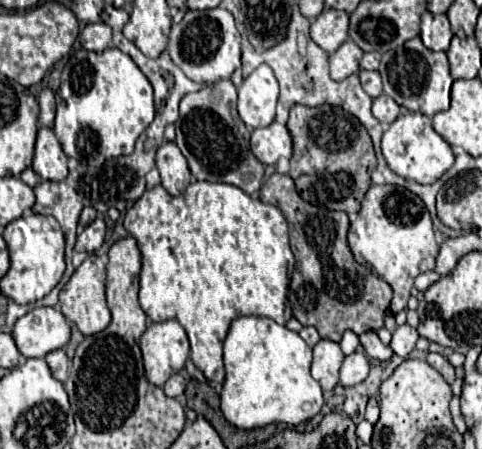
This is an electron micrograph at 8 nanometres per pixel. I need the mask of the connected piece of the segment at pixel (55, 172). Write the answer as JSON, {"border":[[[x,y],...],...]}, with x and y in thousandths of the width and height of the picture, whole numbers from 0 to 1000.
{"border":[[[83,283],[66,376],[100,403],[129,403],[141,385],[141,350],[133,345],[108,283]]]}

